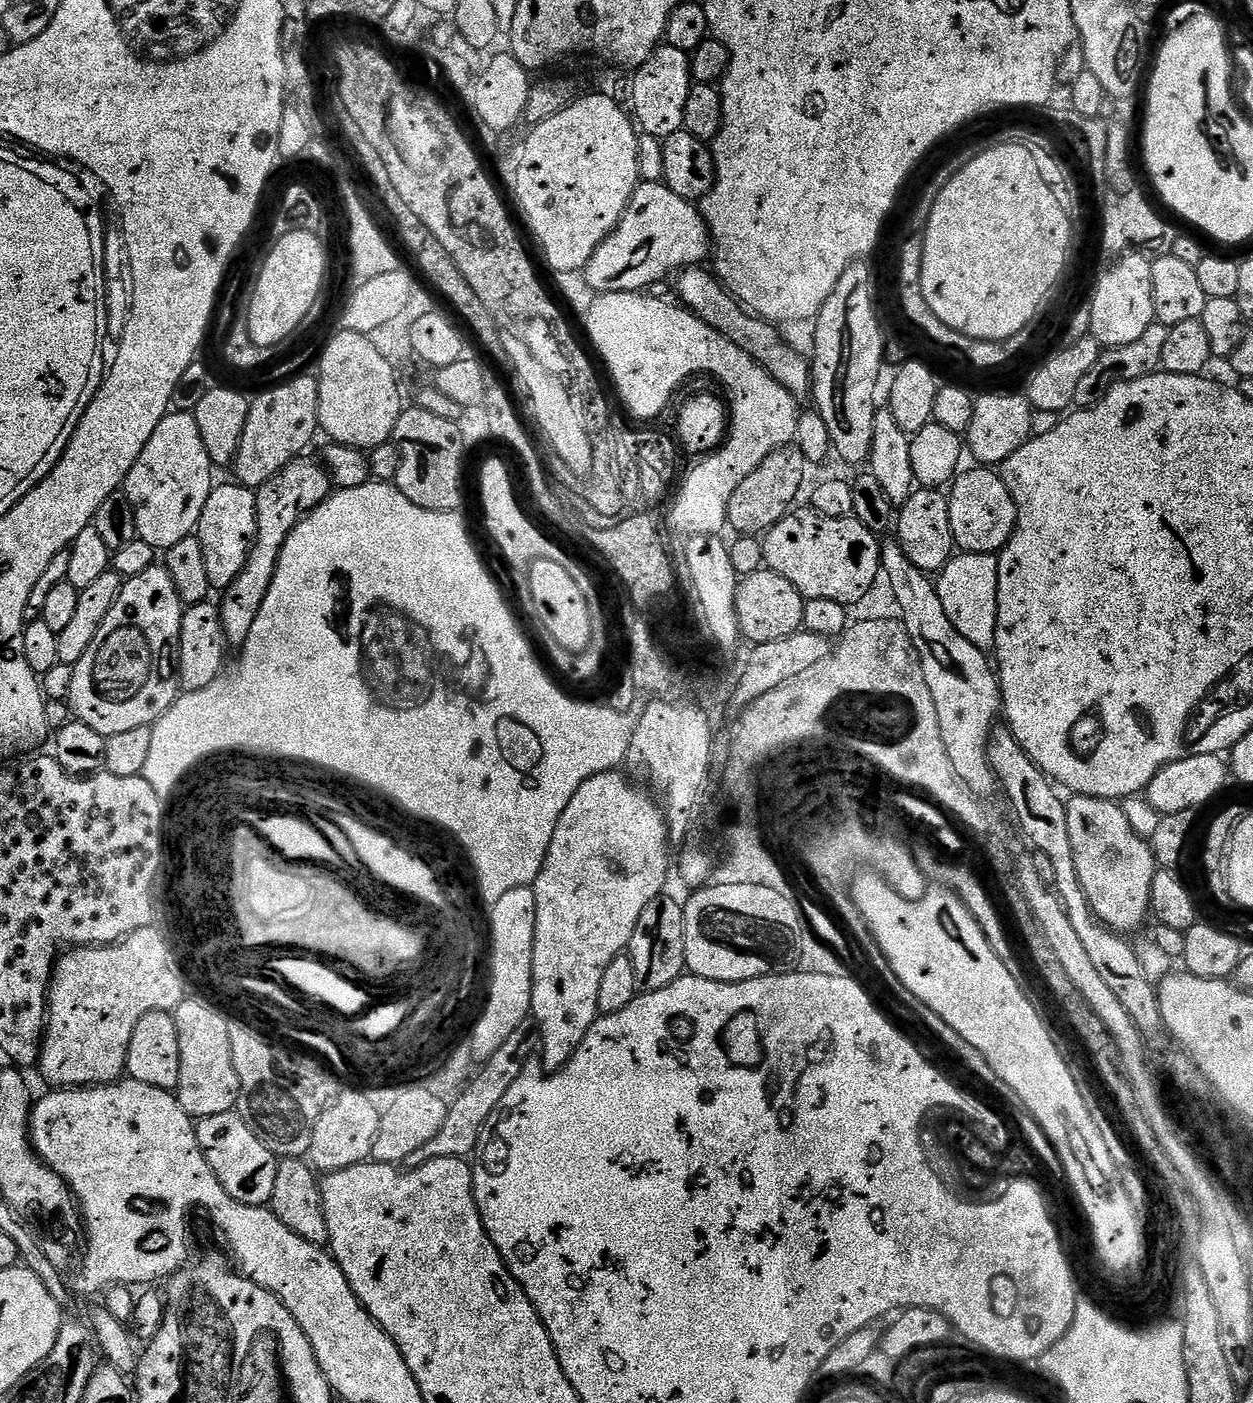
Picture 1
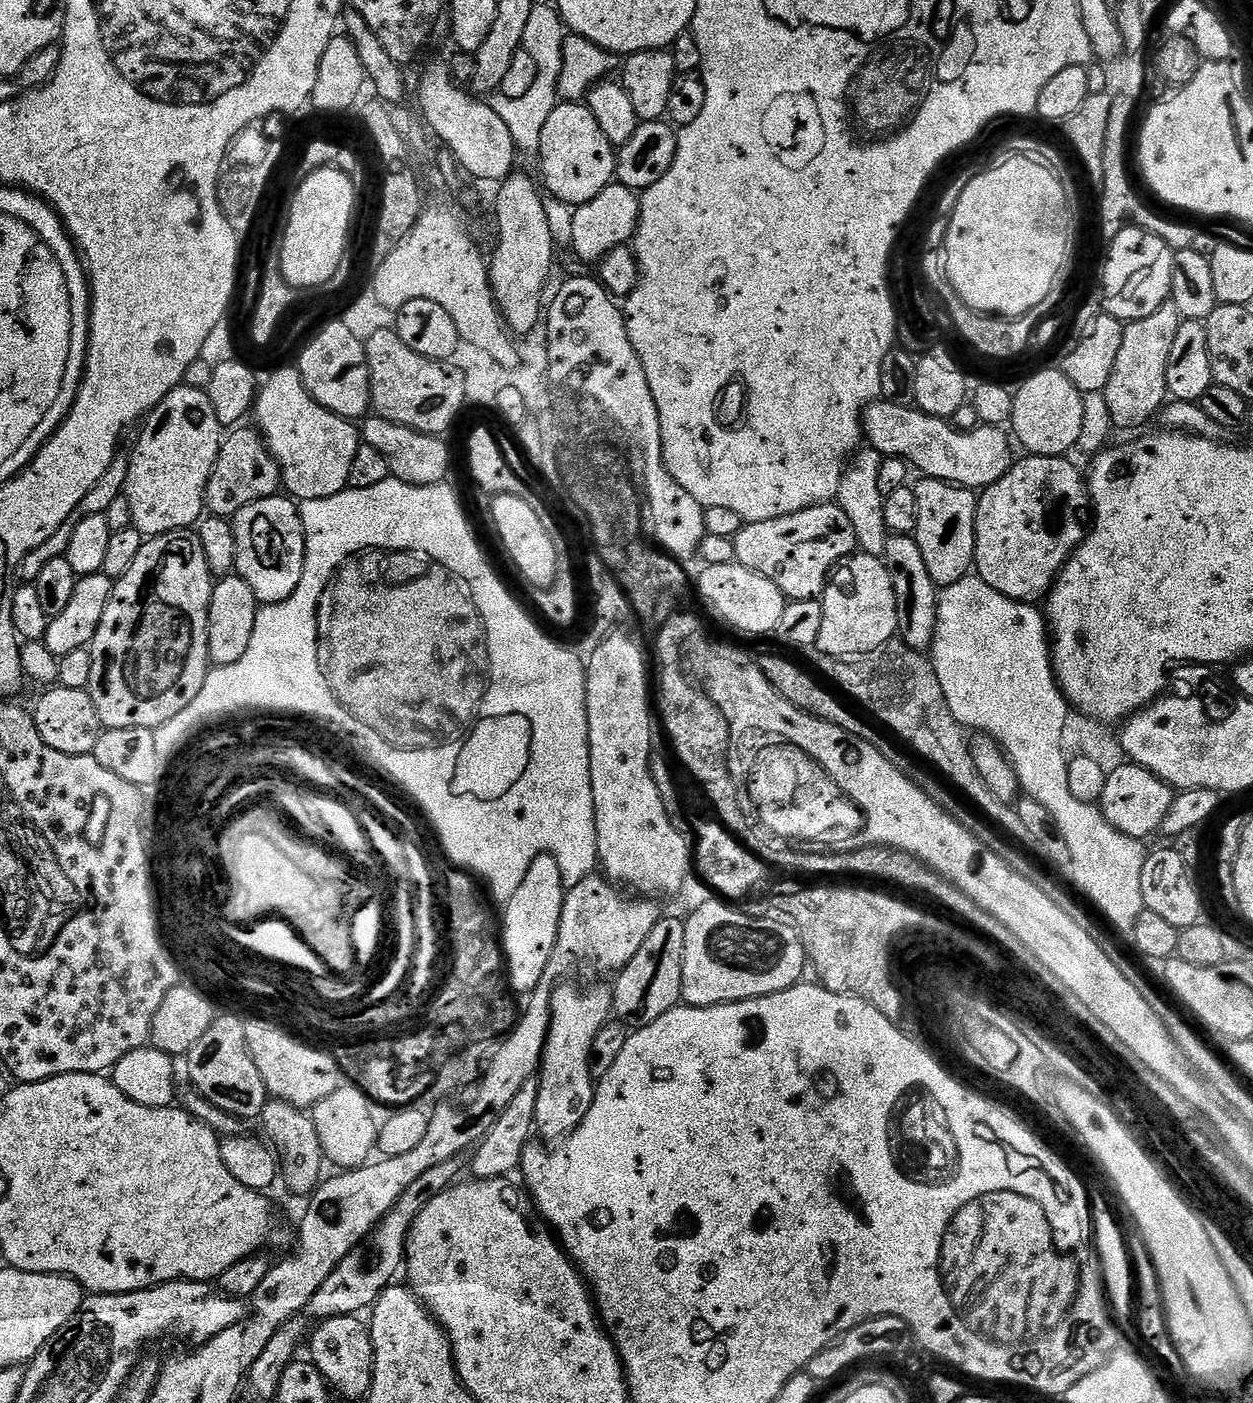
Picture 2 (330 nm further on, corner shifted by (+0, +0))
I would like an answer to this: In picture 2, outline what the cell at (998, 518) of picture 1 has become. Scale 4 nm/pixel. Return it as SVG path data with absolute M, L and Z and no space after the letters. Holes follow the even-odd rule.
M1034 456L1017 459L1012 469L998 482L979 493L976 501L976 563L975 575L986 586L994 586L998 594L1014 598L1023 604L1043 601L1060 577L1060 571L1076 548L1084 542L1086 525L1090 520L1092 497L1088 495L1088 481L1064 456Z

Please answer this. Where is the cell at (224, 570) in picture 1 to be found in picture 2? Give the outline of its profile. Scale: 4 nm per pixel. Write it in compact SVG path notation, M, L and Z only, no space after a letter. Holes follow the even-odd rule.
M284 494L267 496L258 502L250 502L250 506L242 506L236 515L231 517L234 530L234 543L238 546L235 575L241 576L254 590L257 601L261 605L277 604L298 590L298 582L302 582L302 566L304 565L304 527L300 521L300 509L297 501Z

